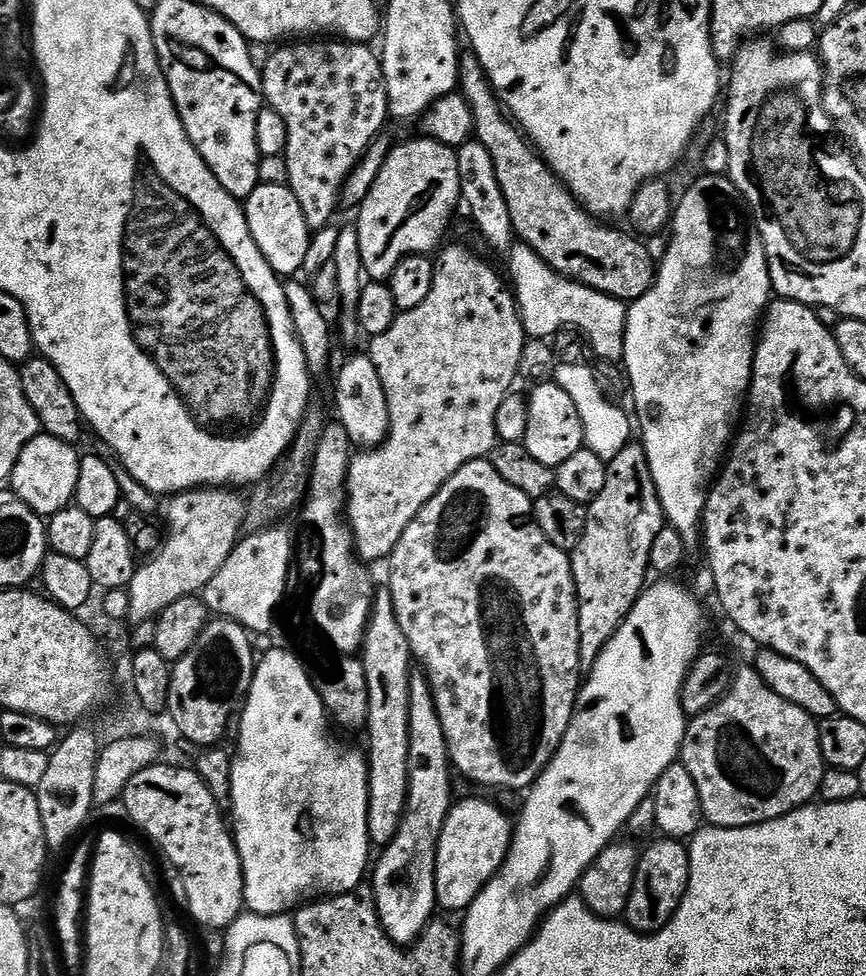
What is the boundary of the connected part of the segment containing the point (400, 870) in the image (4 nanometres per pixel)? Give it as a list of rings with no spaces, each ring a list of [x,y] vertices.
[[[413,675],[410,682],[410,734],[409,734],[408,762],[408,797],[406,798],[406,810],[398,826],[398,834],[383,849],[380,861],[375,861],[370,872],[370,887],[372,897],[376,899],[378,918],[384,927],[384,933],[395,944],[410,946],[424,932],[424,927],[431,924],[434,913],[437,911],[436,902],[436,847],[438,838],[442,834],[442,826],[446,822],[448,812],[451,810],[454,797],[452,797],[452,776],[454,769],[448,758],[448,740],[444,736],[442,724],[436,714],[432,687],[428,685],[423,675]]]

